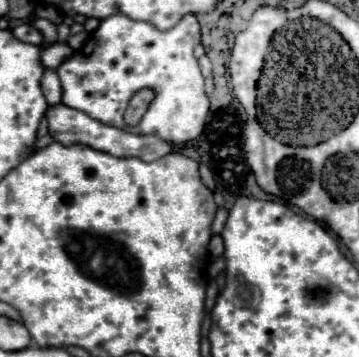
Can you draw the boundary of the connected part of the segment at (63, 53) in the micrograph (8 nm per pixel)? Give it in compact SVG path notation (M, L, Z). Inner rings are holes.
M54 42L50 46L42 46L40 60L42 60L44 68L58 68L70 54L72 54L72 48L68 44Z

